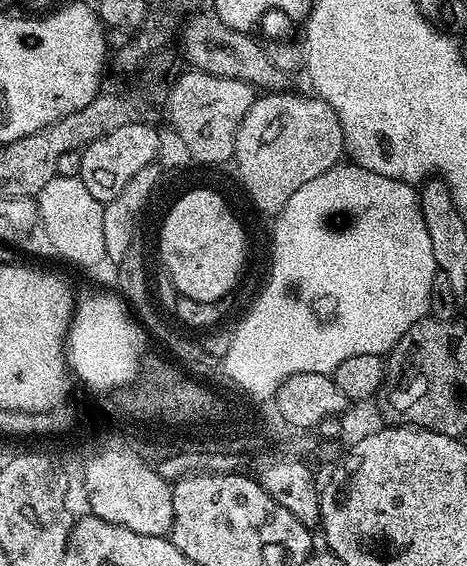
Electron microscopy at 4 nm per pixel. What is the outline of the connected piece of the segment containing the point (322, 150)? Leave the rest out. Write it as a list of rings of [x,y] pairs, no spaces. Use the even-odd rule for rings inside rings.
[[[288,92],[257,96],[236,132],[234,165],[240,168],[240,181],[249,199],[271,215],[282,212],[298,187],[341,164],[346,153],[342,123],[334,107],[315,95],[299,97]]]

